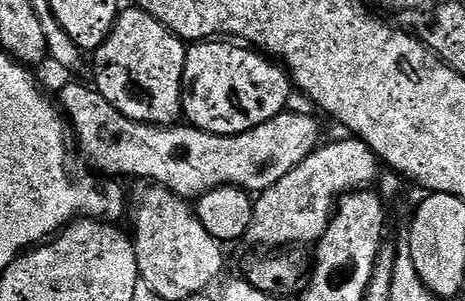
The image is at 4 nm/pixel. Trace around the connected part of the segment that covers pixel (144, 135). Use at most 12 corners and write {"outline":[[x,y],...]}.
{"outline":[[95,87],[59,107],[80,152],[199,198],[261,194],[317,149],[315,115],[237,136],[132,120]]}

